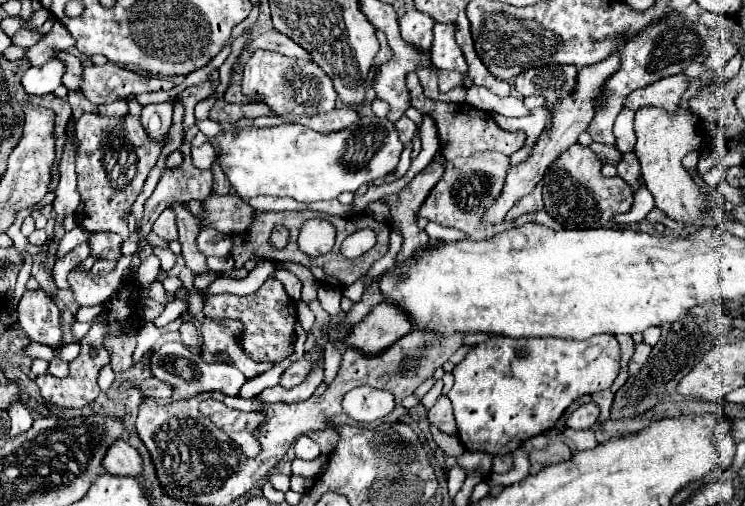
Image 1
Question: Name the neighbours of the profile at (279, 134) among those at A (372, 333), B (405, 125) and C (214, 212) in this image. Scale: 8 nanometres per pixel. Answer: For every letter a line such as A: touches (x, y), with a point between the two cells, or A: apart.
A: apart
B: touches (398, 133)
C: touches (239, 195)

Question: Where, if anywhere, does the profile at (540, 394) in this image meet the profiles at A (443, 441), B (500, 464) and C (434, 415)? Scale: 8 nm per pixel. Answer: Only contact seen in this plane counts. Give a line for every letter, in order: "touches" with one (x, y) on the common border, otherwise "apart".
A: touches (461, 442)
B: touches (502, 454)
C: touches (452, 414)

